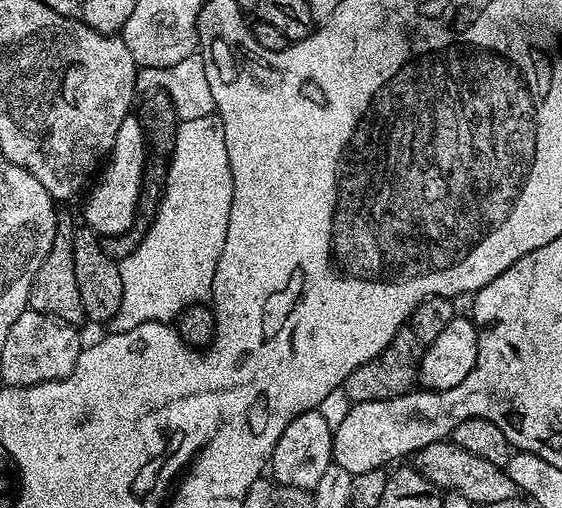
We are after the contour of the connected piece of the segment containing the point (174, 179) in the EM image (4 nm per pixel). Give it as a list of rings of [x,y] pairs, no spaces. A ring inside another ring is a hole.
[[[217,115],[200,119],[188,119],[178,126],[174,154],[166,170],[162,202],[149,231],[140,247],[132,251],[118,266],[124,295],[120,311],[114,316],[112,329],[123,333],[140,323],[149,321],[173,322],[178,314],[190,305],[201,305],[212,294],[216,275],[216,263],[220,263],[220,251],[224,251],[224,239],[228,235],[228,215],[232,211],[232,167],[228,163],[228,147],[224,147],[224,127]]]

